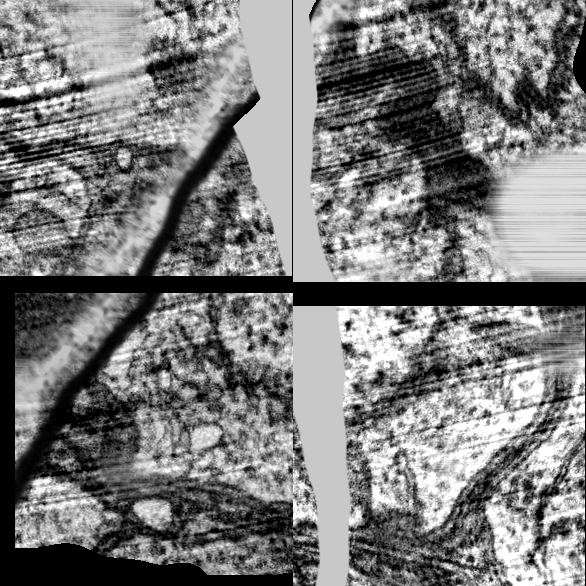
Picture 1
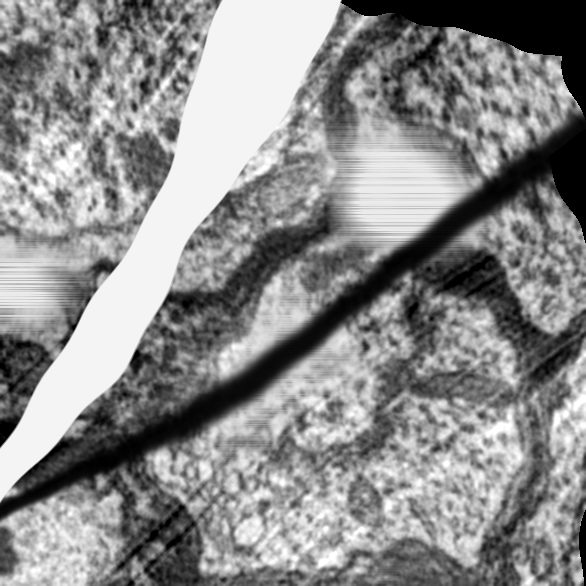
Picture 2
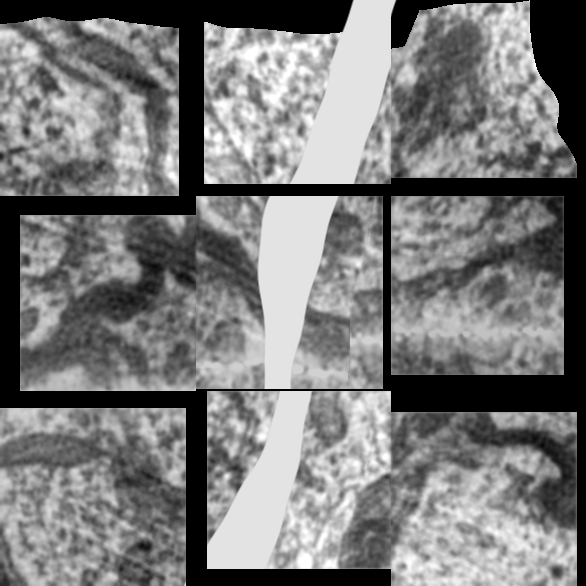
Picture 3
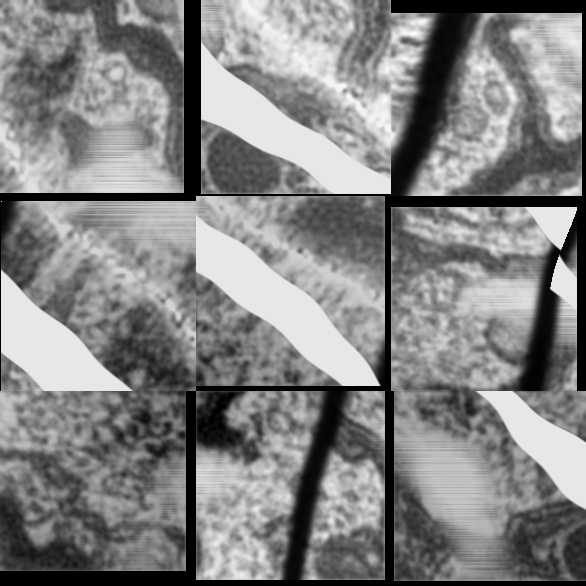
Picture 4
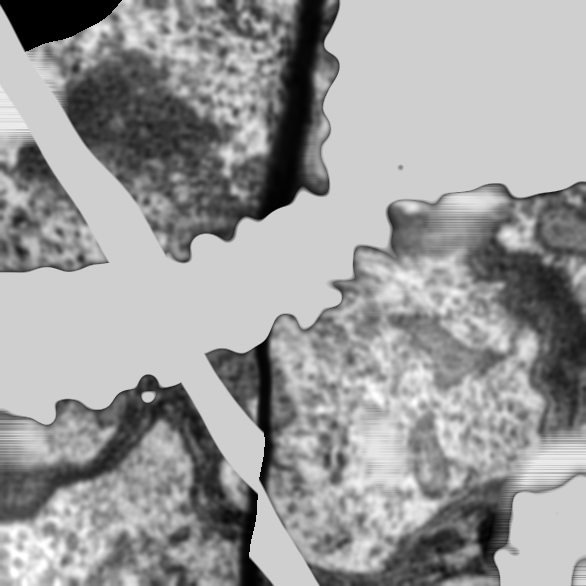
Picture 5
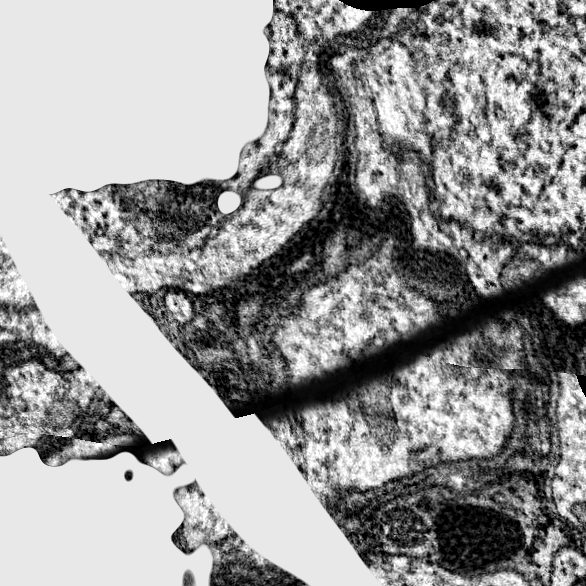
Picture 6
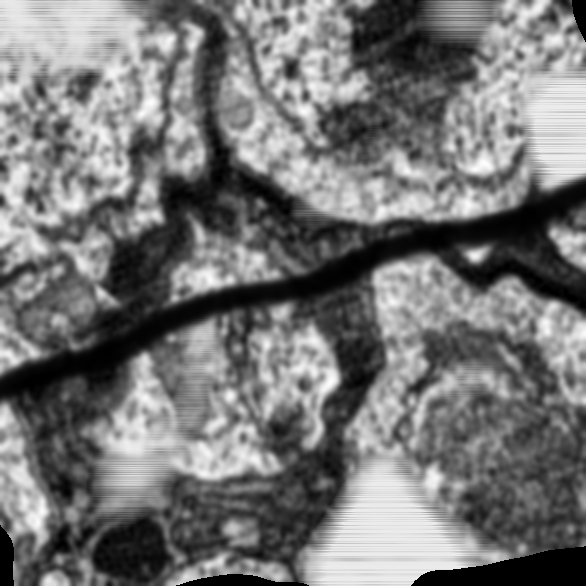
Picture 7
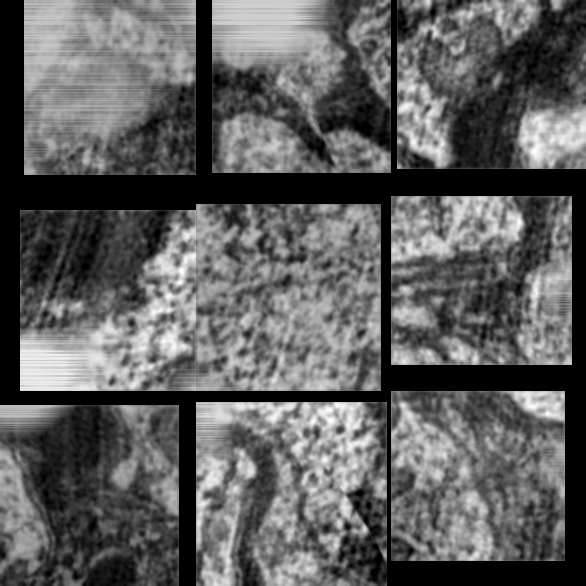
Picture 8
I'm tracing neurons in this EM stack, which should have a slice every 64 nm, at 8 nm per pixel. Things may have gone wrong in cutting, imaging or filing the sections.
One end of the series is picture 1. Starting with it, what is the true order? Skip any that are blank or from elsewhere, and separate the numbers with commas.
1, 2, 3, 4, 5, 6, 7, 8

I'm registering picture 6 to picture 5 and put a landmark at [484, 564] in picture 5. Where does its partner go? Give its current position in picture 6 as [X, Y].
[439, 559]

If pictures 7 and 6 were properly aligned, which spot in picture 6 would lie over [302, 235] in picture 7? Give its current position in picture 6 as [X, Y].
[273, 297]

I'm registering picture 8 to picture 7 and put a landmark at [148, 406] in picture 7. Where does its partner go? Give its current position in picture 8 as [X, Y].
[136, 454]

